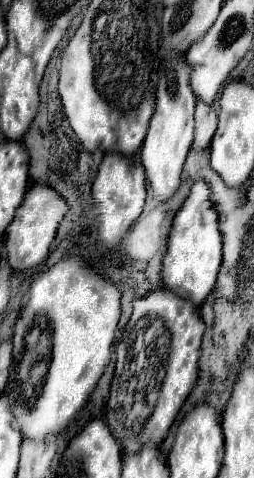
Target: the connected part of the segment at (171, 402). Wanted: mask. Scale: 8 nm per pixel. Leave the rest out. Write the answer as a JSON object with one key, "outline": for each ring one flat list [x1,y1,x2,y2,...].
{"outline":[[165,287,155,289,133,303,133,315,123,331,121,343,117,345,117,365,111,381,111,395,105,405,105,421,125,453,137,453,147,445,157,447,167,437,179,409,197,381,197,361,203,333,205,323,197,307,177,295,171,295]]}

